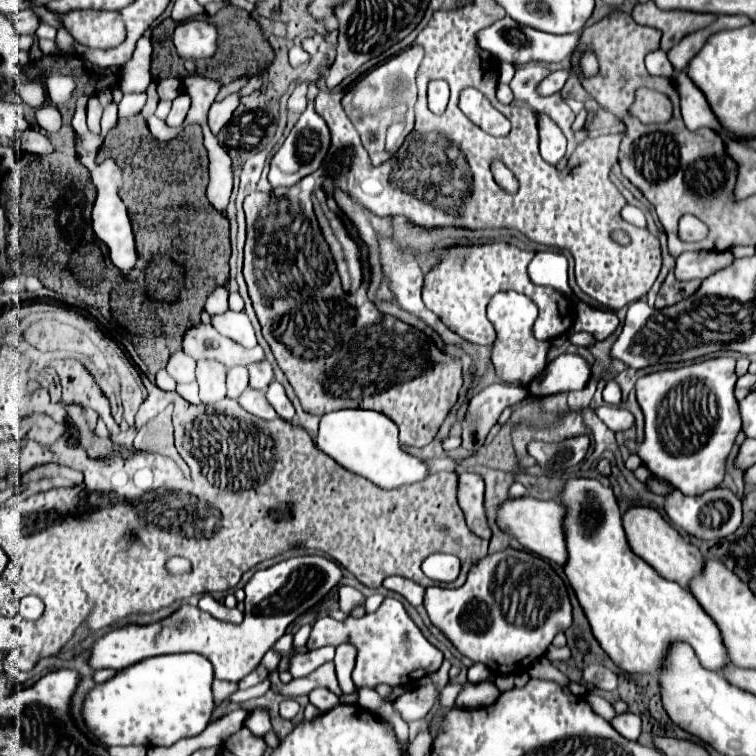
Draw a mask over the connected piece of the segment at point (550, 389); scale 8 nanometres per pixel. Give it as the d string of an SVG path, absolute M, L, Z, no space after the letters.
M564 353L557 356L547 366L547 372L537 376L529 388L533 396L551 396L559 392L583 390L589 378L591 378L589 362L579 354Z

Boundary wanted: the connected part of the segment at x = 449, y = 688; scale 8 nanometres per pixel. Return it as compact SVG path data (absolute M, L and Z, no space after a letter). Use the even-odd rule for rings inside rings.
M449 682L443 692L441 692L441 706L445 708L451 708L455 704L455 698L457 694L463 690L463 684L455 684L455 682Z

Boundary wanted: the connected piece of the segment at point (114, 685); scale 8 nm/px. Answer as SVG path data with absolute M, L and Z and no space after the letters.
M167 654L145 658L129 668L117 672L111 680L97 684L91 688L83 700L83 722L87 730L103 744L103 746L129 746L129 744L143 744L143 746L171 746L181 738L197 736L209 724L213 714L213 666L201 654Z

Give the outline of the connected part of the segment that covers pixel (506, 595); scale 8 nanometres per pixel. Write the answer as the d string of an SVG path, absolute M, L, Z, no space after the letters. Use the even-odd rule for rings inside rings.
M505 548L501 552L487 554L485 560L477 560L461 588L427 588L423 606L433 626L439 628L465 658L485 664L495 674L521 674L521 670L529 668L531 662L545 654L557 632L571 626L571 604L563 580L555 574L549 562L515 548Z

